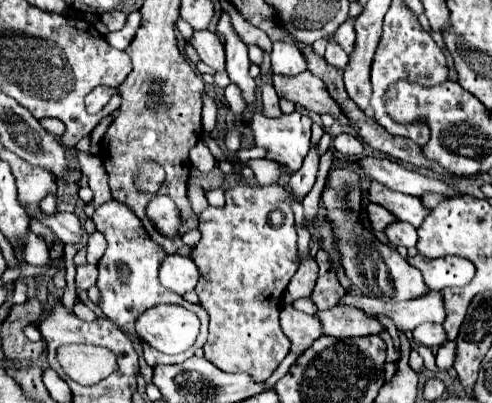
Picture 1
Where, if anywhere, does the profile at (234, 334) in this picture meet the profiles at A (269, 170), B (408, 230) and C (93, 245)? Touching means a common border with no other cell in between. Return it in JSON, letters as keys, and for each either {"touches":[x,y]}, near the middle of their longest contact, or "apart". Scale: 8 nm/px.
{"A":{"touches":[267,185]},"B":"apart","C":"apart"}

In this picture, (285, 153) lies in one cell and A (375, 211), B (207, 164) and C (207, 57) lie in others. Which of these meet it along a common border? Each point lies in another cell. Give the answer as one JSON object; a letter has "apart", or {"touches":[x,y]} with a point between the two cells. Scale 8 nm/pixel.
{"A":"apart","B":"apart","C":"apart"}

